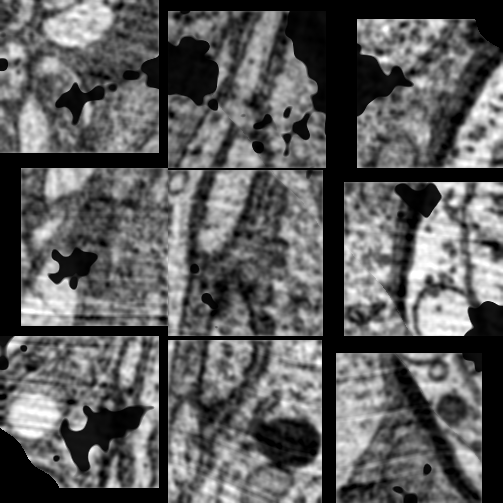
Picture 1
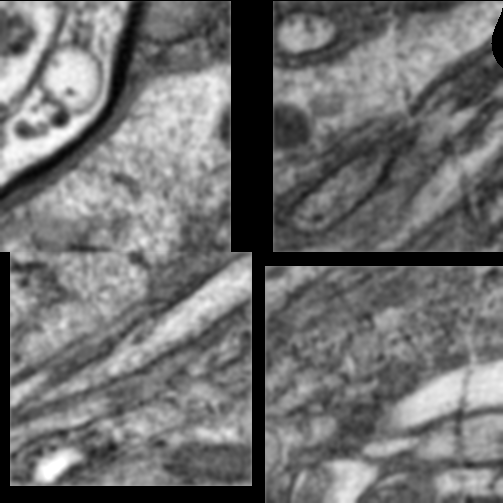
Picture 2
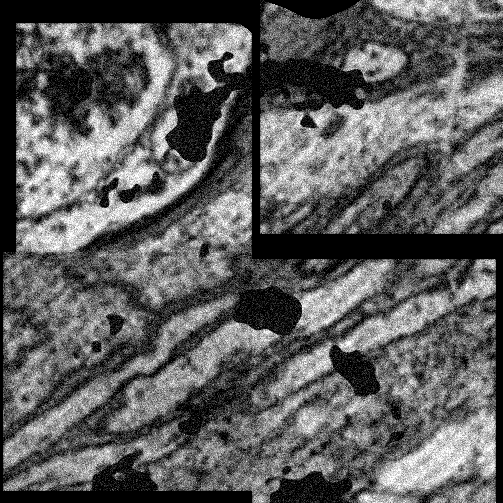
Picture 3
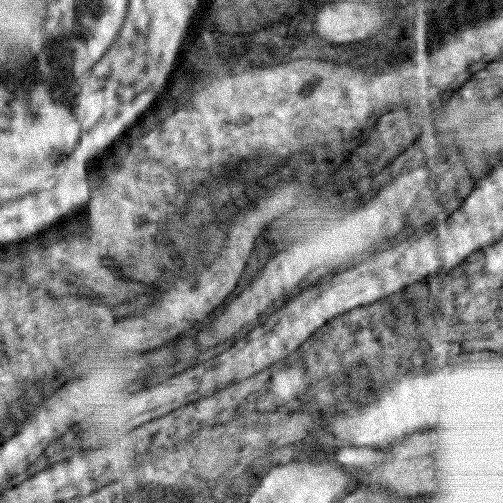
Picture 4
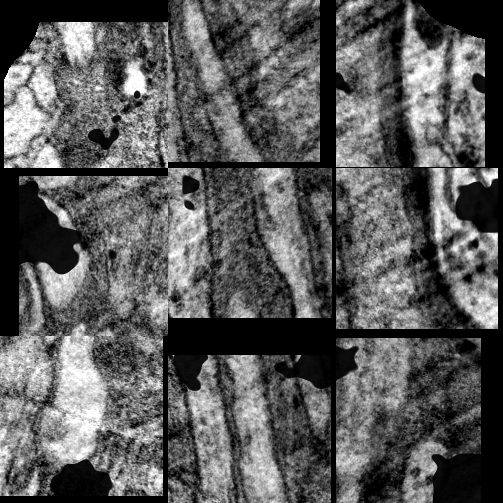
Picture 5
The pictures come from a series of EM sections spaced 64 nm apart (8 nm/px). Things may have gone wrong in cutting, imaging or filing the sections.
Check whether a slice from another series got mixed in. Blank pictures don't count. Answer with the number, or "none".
none

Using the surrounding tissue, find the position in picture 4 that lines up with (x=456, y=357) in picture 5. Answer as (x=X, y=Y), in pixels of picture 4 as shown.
(x=209, y=36)

